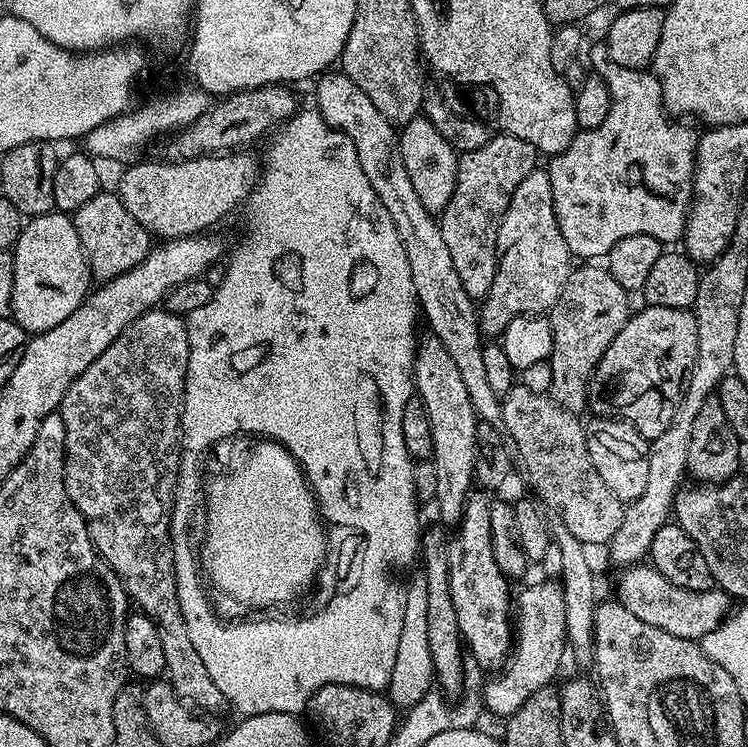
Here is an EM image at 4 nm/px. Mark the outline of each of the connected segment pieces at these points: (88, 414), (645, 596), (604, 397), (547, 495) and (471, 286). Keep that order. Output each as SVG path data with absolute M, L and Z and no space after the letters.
M153 310L139 316L133 324L124 331L119 338L108 347L82 374L78 374L76 381L66 390L59 406L62 423L66 425L66 450L64 451L64 481L66 490L70 494L70 502L82 514L86 522L86 530L94 542L94 546L100 551L100 556L114 570L114 574L122 582L122 586L127 590L131 603L135 605L144 615L149 616L158 626L158 638L162 641L162 650L166 657L164 676L172 689L179 694L185 704L196 710L209 708L212 714L220 707L225 707L224 696L214 686L214 678L210 678L206 666L202 663L202 658L198 650L190 643L190 634L186 631L186 622L182 619L182 610L178 610L178 590L176 589L176 579L174 578L174 554L172 553L172 531L170 522L172 521L172 509L177 503L176 483L180 477L180 454L182 451L182 433L180 430L180 410L184 402L184 383L186 382L186 370L188 369L188 359L190 358L190 342L188 341L188 325L185 317L176 316L173 312L163 310Z
M648 562L627 565L621 572L624 573L616 580L615 599L626 606L634 618L642 618L646 626L658 626L658 630L666 630L666 634L674 634L674 638L699 642L730 615L730 598L715 586L706 590L686 590L686 586L674 586L666 574Z
M641 307L641 312L629 315L628 320L618 330L614 342L606 346L606 354L598 362L588 387L588 408L596 418L623 418L633 424L644 439L651 442L663 434L666 426L682 402L684 387L688 385L694 362L698 358L698 322L695 311L687 308Z
M517 382L502 397L500 418L503 431L518 455L519 465L521 462L528 475L528 484L536 491L535 499L545 509L548 507L557 516L555 519L564 524L566 530L570 530L570 534L574 534L574 538L581 540L585 546L604 546L611 542L614 534L618 534L618 526L622 526L625 505L614 494L614 490L610 490L610 486L602 482L598 470L594 470L594 462L590 462L588 434L582 420L580 424L581 417L558 406L551 395L534 394L534 390L526 390L524 384Z
M496 134L486 146L463 153L456 161L454 194L450 194L450 202L439 213L438 223L442 239L450 249L454 270L458 270L458 279L462 281L462 290L474 302L483 301L490 286L494 286L500 223L510 206L510 198L514 198L514 190L518 190L518 182L538 166L536 159L538 153L530 142L517 136Z

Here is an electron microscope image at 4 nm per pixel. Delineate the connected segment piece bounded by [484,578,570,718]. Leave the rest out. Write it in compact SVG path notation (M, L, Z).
M548 578L545 584L532 584L524 588L514 600L514 647L506 663L495 673L496 676L484 688L484 704L496 716L507 718L513 716L518 709L538 690L549 687L552 679L560 672L560 663L569 651L568 631L566 630L566 598L564 589L555 579Z

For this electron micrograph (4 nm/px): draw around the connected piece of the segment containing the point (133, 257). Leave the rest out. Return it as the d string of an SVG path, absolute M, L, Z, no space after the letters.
M101 190L74 213L72 221L88 259L88 269L100 282L126 274L126 270L142 263L154 247L153 237L126 211L115 191Z

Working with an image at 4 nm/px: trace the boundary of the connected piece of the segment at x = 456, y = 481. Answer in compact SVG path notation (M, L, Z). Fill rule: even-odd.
M431 334L419 337L416 357L412 367L415 395L426 406L426 418L430 418L430 434L434 437L431 462L437 471L437 494L434 507L440 511L439 523L445 526L459 524L464 507L474 488L476 474L476 426L478 417L474 402L462 382L458 366L454 366L446 346Z

